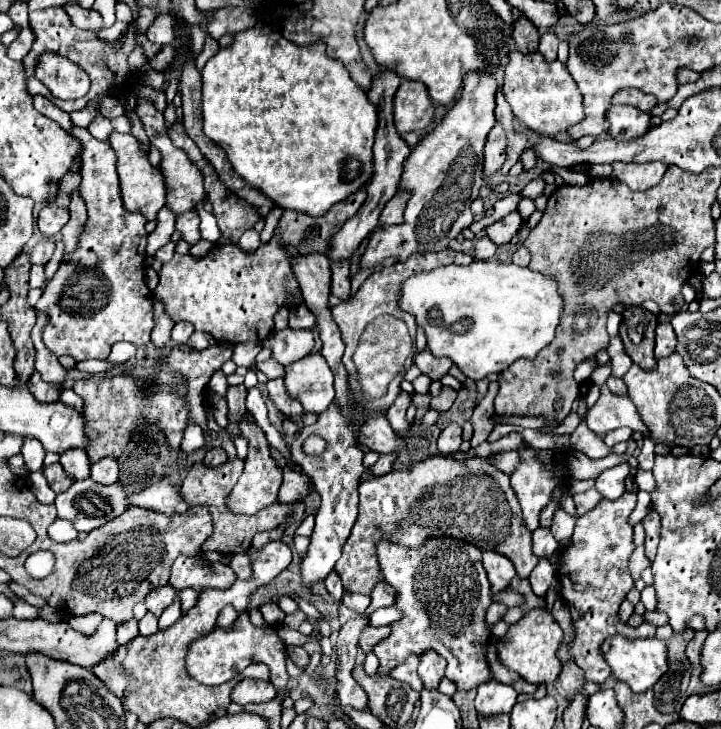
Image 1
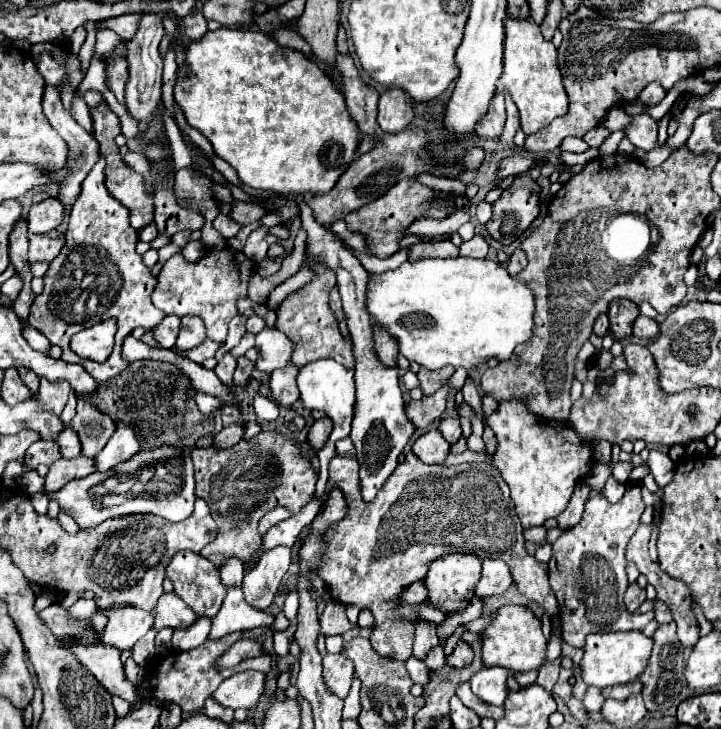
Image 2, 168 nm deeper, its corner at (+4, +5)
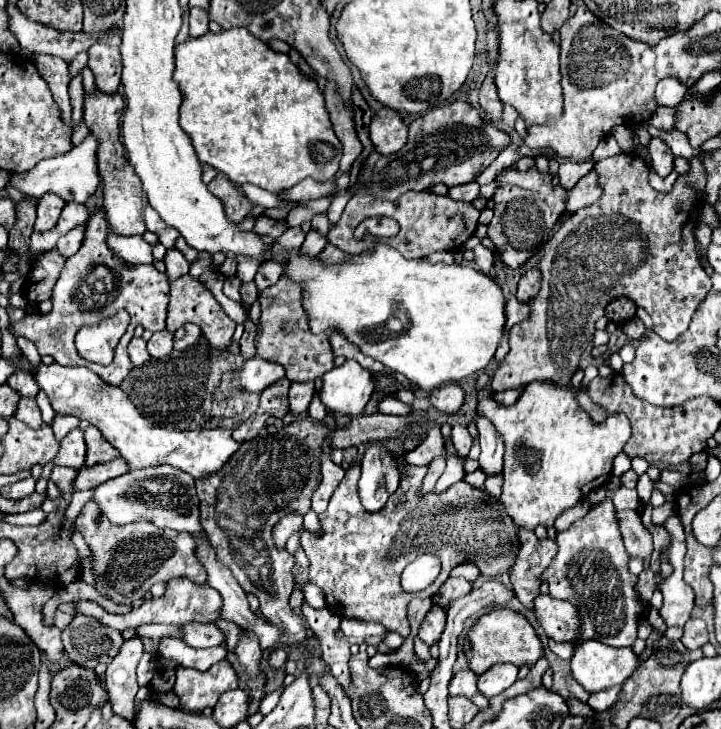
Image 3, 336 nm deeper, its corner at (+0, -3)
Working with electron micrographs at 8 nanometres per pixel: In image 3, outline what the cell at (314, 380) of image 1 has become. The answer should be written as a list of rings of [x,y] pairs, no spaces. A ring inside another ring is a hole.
[[[345,360],[345,364],[325,372],[321,382],[319,400],[327,410],[343,416],[359,416],[373,394],[371,374],[357,360]]]

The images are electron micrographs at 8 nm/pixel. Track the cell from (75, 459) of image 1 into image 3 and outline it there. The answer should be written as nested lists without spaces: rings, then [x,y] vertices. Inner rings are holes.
[[[77,428],[69,432],[61,440],[61,450],[57,458],[53,460],[59,466],[69,466],[69,468],[81,468],[85,464],[85,440],[83,440],[83,430]]]

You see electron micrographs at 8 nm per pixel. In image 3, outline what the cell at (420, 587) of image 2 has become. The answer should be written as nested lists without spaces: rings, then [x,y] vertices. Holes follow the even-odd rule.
[[[449,578],[449,580],[441,586],[441,590],[433,596],[433,604],[435,604],[435,606],[441,606],[441,610],[447,612],[449,602],[451,602],[453,598],[461,598],[461,596],[465,596],[465,594],[469,594],[469,592],[471,592],[471,584],[469,584],[465,578]]]

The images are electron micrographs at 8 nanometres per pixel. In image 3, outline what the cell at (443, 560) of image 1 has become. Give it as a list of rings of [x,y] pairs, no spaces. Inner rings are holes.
[[[459,564],[457,568],[451,570],[451,576],[461,576],[461,578],[465,578],[467,582],[475,584],[477,578],[479,578],[479,570],[477,570],[475,564]]]

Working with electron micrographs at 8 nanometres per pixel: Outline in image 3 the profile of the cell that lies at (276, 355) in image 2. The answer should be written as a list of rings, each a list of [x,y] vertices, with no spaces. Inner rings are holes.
[[[253,356],[251,360],[243,362],[241,368],[233,372],[233,384],[237,388],[249,390],[249,392],[263,392],[267,386],[275,384],[285,376],[285,368],[275,362],[265,362],[265,358]]]

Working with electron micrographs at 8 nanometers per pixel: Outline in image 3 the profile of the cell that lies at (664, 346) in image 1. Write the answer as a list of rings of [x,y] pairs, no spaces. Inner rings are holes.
[[[635,316],[631,318],[625,326],[623,326],[623,332],[632,339],[642,339],[645,334],[645,324]]]

